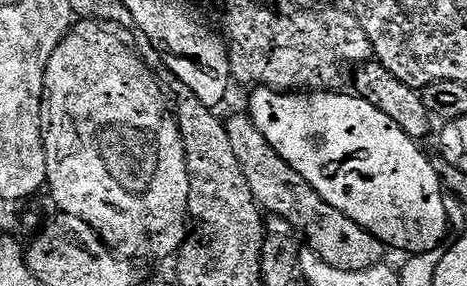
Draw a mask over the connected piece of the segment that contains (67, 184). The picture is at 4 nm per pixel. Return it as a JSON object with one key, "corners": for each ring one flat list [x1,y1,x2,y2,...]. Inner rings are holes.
{"corners":[[78,19,73,27,69,29,69,33,63,38,63,42,59,42,59,46,55,50,55,54,51,54,51,62,47,62,47,74,45,75,45,96,41,100,41,129,43,130,43,146,47,154,47,192,53,195,53,200,58,205,56,206,60,211,71,214,75,218,83,218,83,222,87,222,87,226,91,226,93,231,101,237,101,240,108,246,109,251,116,252,118,256,124,256,127,260,134,262,142,262,141,260,165,260,168,258,176,257,180,252,182,244,187,239,185,233,185,223,190,223,191,217,189,215,189,171,187,170,187,158,185,157,185,147,183,146,183,138,179,134,179,126,177,120,173,116,172,107,166,97,165,92,161,89,160,82,152,70,145,65,140,56,128,43,125,44,116,36,116,31,110,30,106,25,95,20]]}

